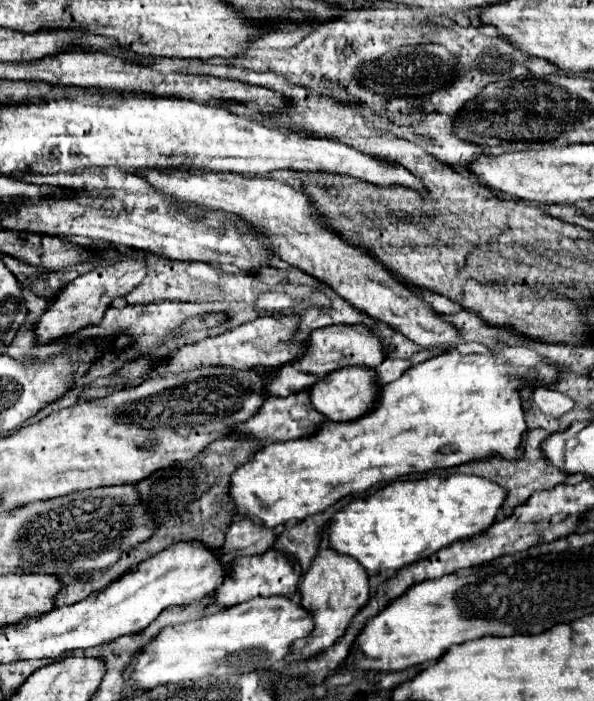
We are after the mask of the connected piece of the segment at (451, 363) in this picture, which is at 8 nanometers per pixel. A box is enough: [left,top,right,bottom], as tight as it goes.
[230,344,560,528]

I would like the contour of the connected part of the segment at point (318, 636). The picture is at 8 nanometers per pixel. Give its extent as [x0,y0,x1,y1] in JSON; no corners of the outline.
[292,546,368,660]

